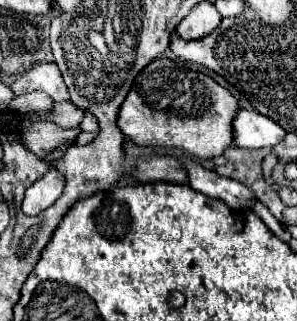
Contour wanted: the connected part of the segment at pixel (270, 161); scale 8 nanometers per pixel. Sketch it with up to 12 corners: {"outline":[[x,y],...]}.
{"outline":[[275,153],[267,155],[262,162],[263,176],[271,186],[274,181],[271,173],[277,165],[277,155]]}

